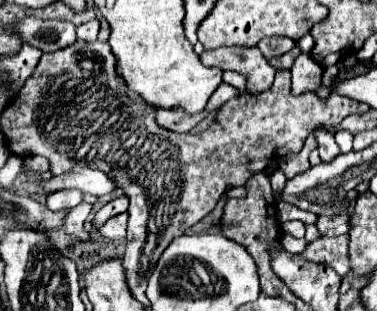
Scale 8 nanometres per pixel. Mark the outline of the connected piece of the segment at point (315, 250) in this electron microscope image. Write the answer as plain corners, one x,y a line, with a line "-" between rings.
349,235
341,237
319,237
307,245
303,253
299,253
303,259
313,263
327,263
339,275
347,275
349,271
349,253
347,253

